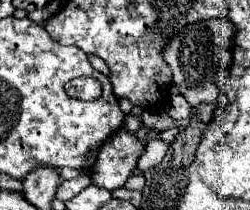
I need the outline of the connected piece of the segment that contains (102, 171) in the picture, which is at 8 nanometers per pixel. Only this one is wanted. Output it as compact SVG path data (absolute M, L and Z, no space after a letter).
M125 130L113 134L99 150L99 156L91 168L95 186L115 190L125 184L129 174L137 166L137 158L143 154L143 146L135 134Z

